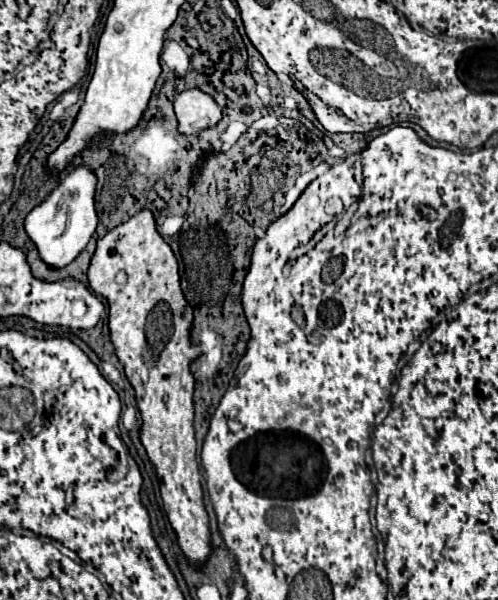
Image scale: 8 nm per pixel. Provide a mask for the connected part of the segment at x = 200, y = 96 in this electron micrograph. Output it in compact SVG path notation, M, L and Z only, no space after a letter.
M199 88L183 90L175 96L175 114L181 134L197 134L221 120L221 108L217 102Z

